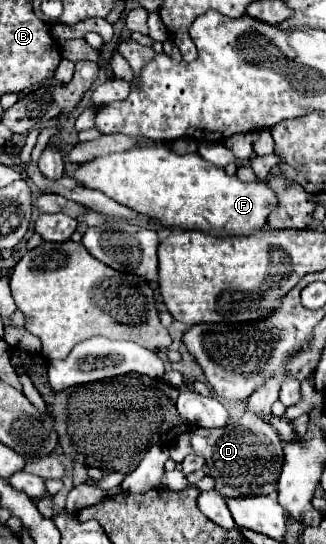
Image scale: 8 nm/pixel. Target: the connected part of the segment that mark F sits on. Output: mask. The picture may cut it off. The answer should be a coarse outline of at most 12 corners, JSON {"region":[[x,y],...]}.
{"region":[[169,145],[75,179],[161,227],[257,233],[279,199]]}

